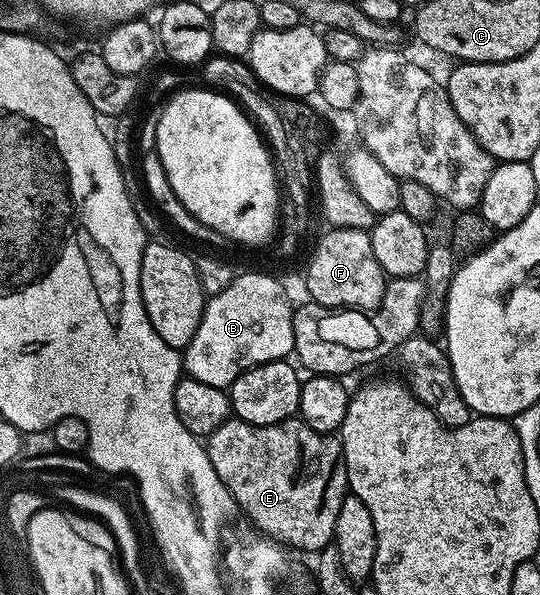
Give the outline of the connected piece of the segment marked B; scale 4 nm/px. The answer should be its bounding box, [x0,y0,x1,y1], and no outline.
[181,273,294,390]

